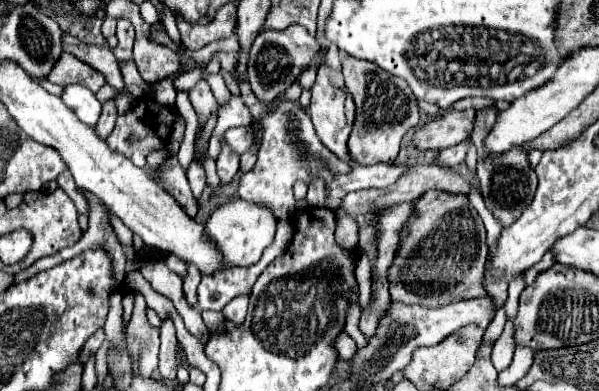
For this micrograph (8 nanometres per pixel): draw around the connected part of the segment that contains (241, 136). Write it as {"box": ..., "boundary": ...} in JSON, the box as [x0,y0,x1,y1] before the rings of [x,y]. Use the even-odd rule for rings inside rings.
{"box":[226,126,252,154],"boundary":[[[240,126],[240,128],[230,128],[226,130],[226,142],[238,152],[238,154],[244,154],[250,144],[252,144],[252,130],[248,126]]]}

